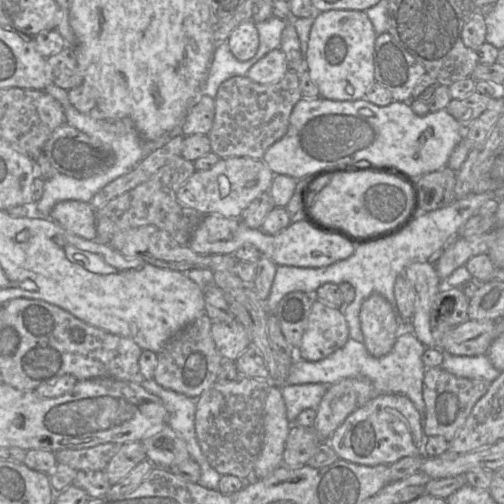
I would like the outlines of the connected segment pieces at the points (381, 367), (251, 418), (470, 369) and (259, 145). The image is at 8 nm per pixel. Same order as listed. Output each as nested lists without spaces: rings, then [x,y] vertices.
[[[399,315],[400,334],[393,348],[381,357],[372,356],[364,343],[353,339],[338,350],[319,361],[301,360],[292,363],[284,384],[314,384],[331,385],[345,378],[364,378],[369,380],[379,393],[395,393],[407,396],[418,410],[424,430],[425,402],[423,399],[422,385],[426,366],[422,355],[426,346],[414,335],[411,322],[404,321]]]
[[[239,376],[227,383],[214,383],[195,401],[195,432],[208,463],[221,476],[236,476],[245,483],[255,481],[254,467],[264,438],[264,406],[273,383],[270,379]]]
[[[445,354],[440,367],[458,377],[488,381],[494,381],[501,373],[493,366],[487,354],[475,356]]]
[[[289,69],[285,76],[272,84],[259,84],[247,76],[234,76],[218,88],[215,116],[207,134],[211,152],[222,158],[250,157],[263,159],[266,150],[280,140],[288,130],[294,106],[302,99],[299,77]]]

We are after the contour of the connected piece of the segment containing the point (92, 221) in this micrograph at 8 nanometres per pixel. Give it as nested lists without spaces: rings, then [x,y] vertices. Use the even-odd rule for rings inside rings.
[[[66,200],[57,203],[50,212],[49,218],[68,233],[96,240],[96,210],[89,202]]]

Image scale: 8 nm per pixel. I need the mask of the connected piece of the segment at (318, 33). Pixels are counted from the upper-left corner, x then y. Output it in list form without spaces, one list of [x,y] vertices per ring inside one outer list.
[[[329,10],[314,15],[305,62],[310,78],[318,86],[321,98],[334,101],[364,99],[367,91],[376,82],[373,61],[376,38],[373,24],[365,11]]]

